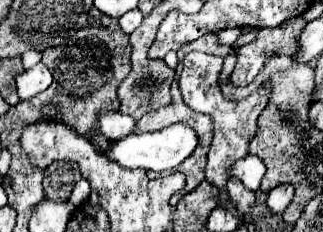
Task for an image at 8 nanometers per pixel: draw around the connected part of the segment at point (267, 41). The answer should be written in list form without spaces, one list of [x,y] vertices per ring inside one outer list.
[[[295,16],[275,28],[263,28],[257,40],[237,50],[237,66],[233,70],[231,82],[235,86],[249,84],[259,74],[265,60],[279,52],[295,56],[299,52],[299,34],[303,32],[305,24],[307,22],[301,16]]]

